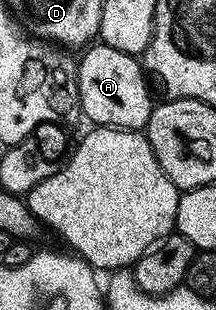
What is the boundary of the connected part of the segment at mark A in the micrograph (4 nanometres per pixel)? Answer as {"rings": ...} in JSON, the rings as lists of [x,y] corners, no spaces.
{"rings":[[[103,42],[93,43],[85,47],[83,52],[84,57],[79,57],[76,65],[81,113],[85,117],[88,115],[93,120],[91,123],[96,126],[129,130],[147,129],[154,99],[152,100],[150,81],[141,61],[122,50],[114,50],[114,46]]]}

